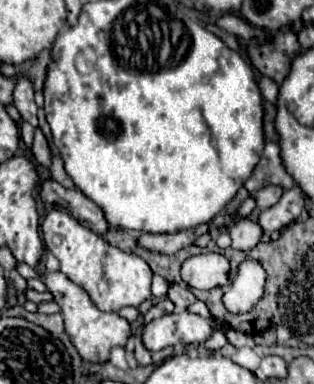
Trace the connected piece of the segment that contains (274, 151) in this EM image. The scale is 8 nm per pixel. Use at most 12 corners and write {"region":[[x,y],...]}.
{"region":[[266,142],[246,190],[254,194],[268,184],[286,190],[296,184],[284,168],[280,146]]}

